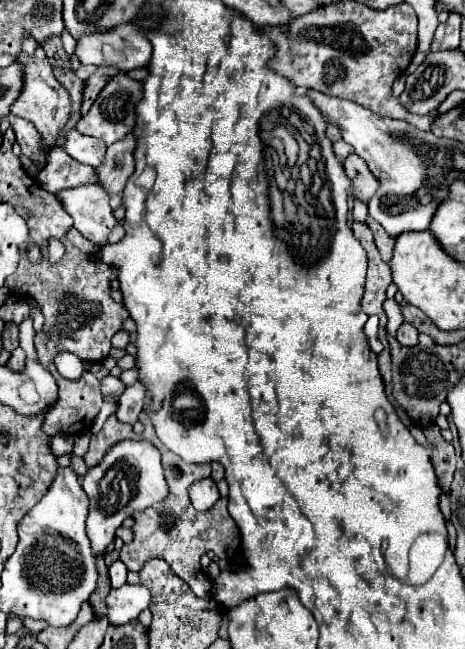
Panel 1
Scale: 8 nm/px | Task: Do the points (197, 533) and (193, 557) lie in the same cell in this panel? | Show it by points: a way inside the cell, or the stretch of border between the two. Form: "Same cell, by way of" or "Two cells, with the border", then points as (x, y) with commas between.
Same cell, by way of (187, 536), (191, 557)

